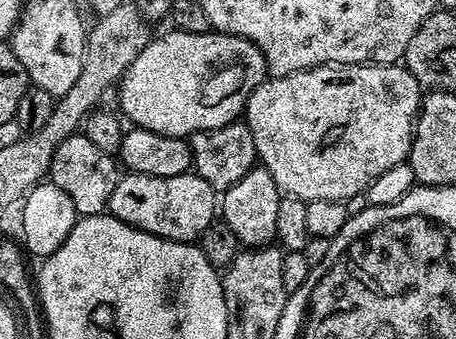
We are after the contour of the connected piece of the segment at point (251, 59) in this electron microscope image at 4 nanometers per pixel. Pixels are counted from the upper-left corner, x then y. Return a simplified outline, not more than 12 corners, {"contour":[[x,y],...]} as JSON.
{"contour":[[169,30],[116,85],[131,125],[235,123],[267,79],[250,40]]}

